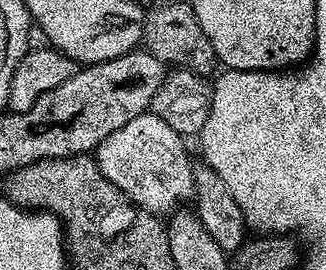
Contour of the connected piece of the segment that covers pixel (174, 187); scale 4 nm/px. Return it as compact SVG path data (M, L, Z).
M148 111L113 131L113 135L94 149L93 156L101 175L105 175L105 179L117 186L133 204L148 213L170 215L195 196L195 169L187 158L183 141L181 134L173 131L165 119Z

